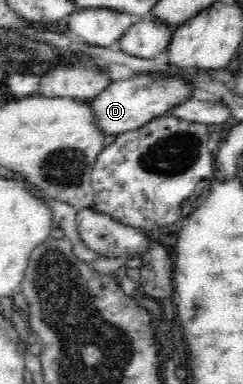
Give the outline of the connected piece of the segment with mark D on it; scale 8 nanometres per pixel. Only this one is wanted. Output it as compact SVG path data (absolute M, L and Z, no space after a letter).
M136 73L129 78L112 81L101 94L91 102L93 121L97 129L105 134L121 134L130 130L137 130L144 124L169 113L173 106L189 100L193 94L191 81L183 77L167 77L163 73Z

